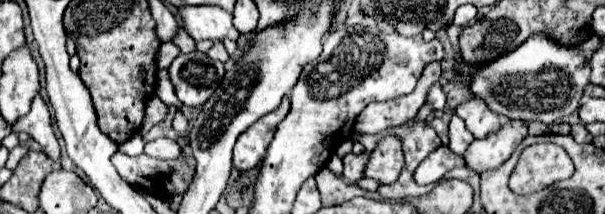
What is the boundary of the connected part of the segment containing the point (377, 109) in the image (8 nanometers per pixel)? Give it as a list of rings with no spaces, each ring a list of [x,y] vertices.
[[[429,63],[417,81],[417,87],[413,93],[397,97],[393,101],[381,101],[381,103],[369,103],[365,111],[357,117],[353,129],[357,133],[379,133],[387,127],[399,125],[407,121],[409,117],[415,117],[417,111],[423,107],[427,101],[427,93],[435,81],[441,77],[441,65],[439,63]]]

